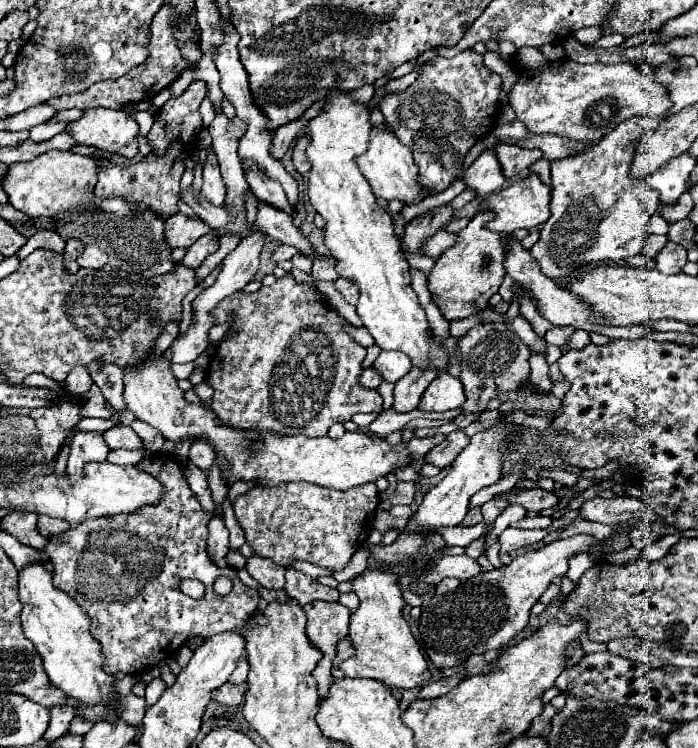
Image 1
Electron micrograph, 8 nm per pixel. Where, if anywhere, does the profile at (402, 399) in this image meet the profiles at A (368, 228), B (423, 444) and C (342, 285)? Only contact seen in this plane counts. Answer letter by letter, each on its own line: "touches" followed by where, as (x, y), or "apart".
A: touches (425, 369)
B: apart
C: apart

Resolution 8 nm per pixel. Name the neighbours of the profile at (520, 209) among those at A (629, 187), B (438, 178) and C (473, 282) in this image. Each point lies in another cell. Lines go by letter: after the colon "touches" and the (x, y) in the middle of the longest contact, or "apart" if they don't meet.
A: touches (549, 208)
B: apart
C: touches (490, 220)

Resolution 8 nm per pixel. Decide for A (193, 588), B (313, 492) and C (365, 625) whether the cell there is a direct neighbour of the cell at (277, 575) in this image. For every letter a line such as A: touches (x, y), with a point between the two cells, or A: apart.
A: apart
B: touches (272, 560)
C: apart

